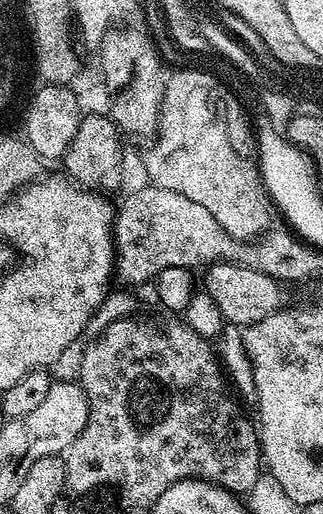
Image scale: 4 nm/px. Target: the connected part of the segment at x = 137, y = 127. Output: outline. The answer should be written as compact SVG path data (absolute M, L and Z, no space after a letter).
M114 28L107 33L104 34L103 40L100 42L97 47L97 53L99 53L99 64L101 66L101 72L103 74L103 78L105 80L105 84L108 90L114 95L111 98L111 108L109 108L109 115L113 119L114 124L117 125L118 129L129 139L135 138L137 140L147 140L146 142L152 141L158 130L160 129L160 110L162 106L163 96L165 95L165 80L167 77L165 66L159 57L159 53L157 51L157 47L155 47L155 43L151 37L146 34L144 29L140 30L121 30L125 28Z

